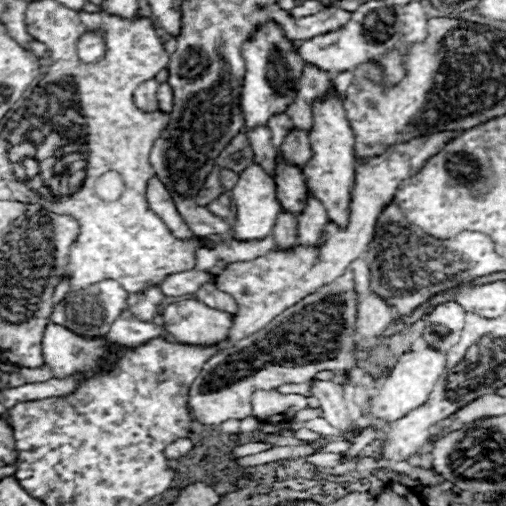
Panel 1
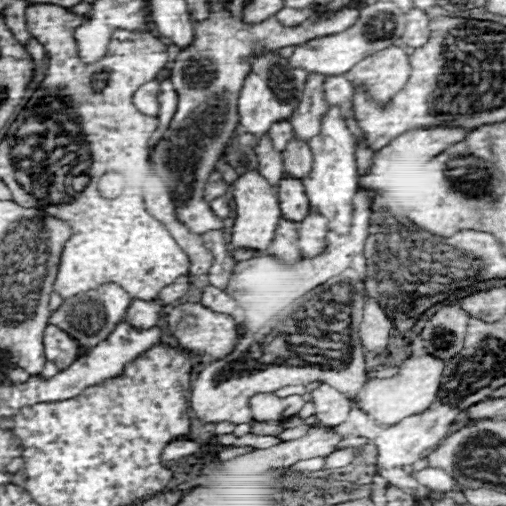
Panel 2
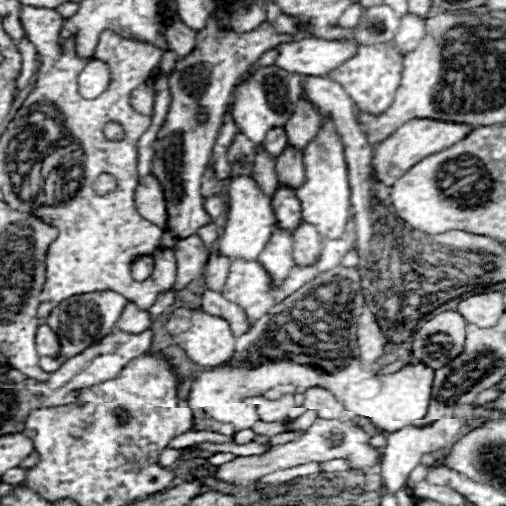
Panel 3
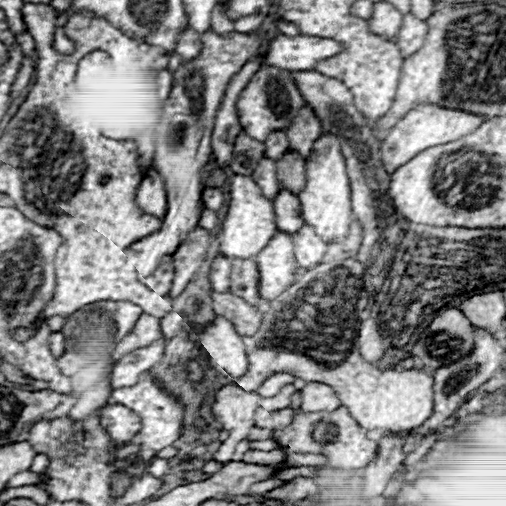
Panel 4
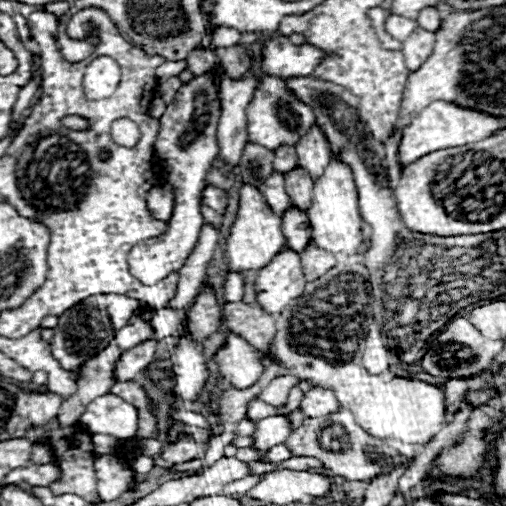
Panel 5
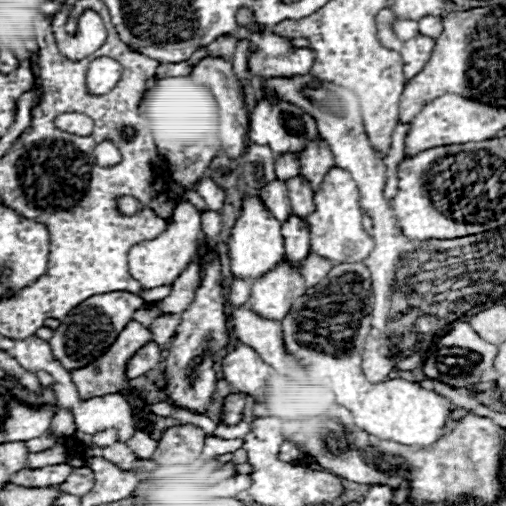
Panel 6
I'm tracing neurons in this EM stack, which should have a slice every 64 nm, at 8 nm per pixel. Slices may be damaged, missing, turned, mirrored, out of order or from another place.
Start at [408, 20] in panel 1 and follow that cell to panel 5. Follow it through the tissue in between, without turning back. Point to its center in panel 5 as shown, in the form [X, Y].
[420, 46]

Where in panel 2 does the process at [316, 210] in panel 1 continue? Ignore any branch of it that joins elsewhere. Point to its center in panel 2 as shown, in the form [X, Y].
[312, 232]

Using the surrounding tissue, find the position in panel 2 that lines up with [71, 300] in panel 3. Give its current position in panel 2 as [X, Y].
[78, 300]

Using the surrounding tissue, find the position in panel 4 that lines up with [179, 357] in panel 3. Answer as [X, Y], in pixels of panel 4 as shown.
[193, 363]

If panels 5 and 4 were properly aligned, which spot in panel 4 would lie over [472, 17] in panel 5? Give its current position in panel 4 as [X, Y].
[465, 11]

